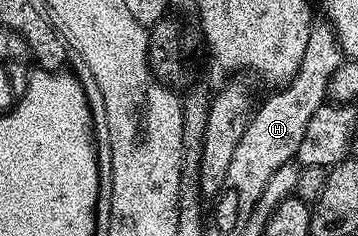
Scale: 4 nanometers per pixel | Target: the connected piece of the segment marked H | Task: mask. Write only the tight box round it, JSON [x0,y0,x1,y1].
[221,24,342,220]

